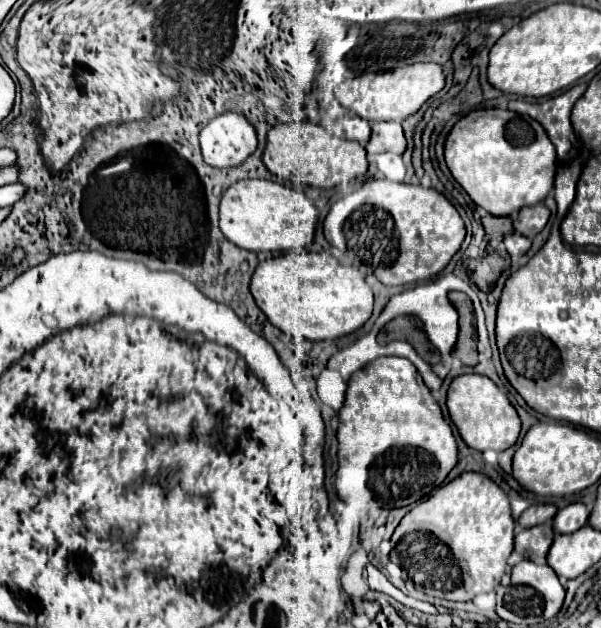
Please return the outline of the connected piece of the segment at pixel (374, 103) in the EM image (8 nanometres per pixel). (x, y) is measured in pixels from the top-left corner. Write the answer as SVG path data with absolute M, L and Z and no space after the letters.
M412 63L384 73L364 73L354 79L346 79L334 89L336 99L342 107L354 111L366 121L396 121L402 123L414 115L426 99L436 95L444 87L444 71L438 63Z

